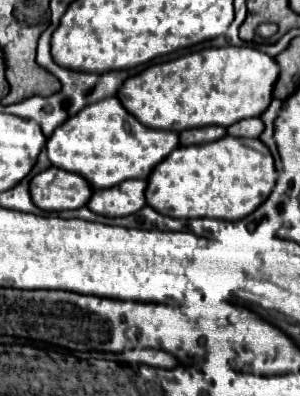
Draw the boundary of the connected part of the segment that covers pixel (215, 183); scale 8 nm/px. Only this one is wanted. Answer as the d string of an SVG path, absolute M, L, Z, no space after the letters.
M223 136L209 144L179 146L153 168L145 192L147 204L169 218L241 220L255 212L271 194L277 180L269 148L259 138Z

